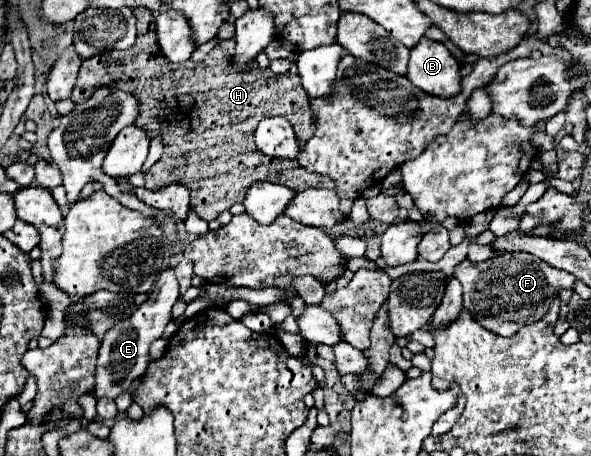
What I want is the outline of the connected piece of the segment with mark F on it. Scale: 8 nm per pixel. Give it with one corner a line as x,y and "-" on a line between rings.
501,253
481,263
465,259
453,275
463,285
463,307
473,313
481,327
501,337
513,337
521,327
539,321
549,311
555,293
575,283
571,273
555,269
529,253

